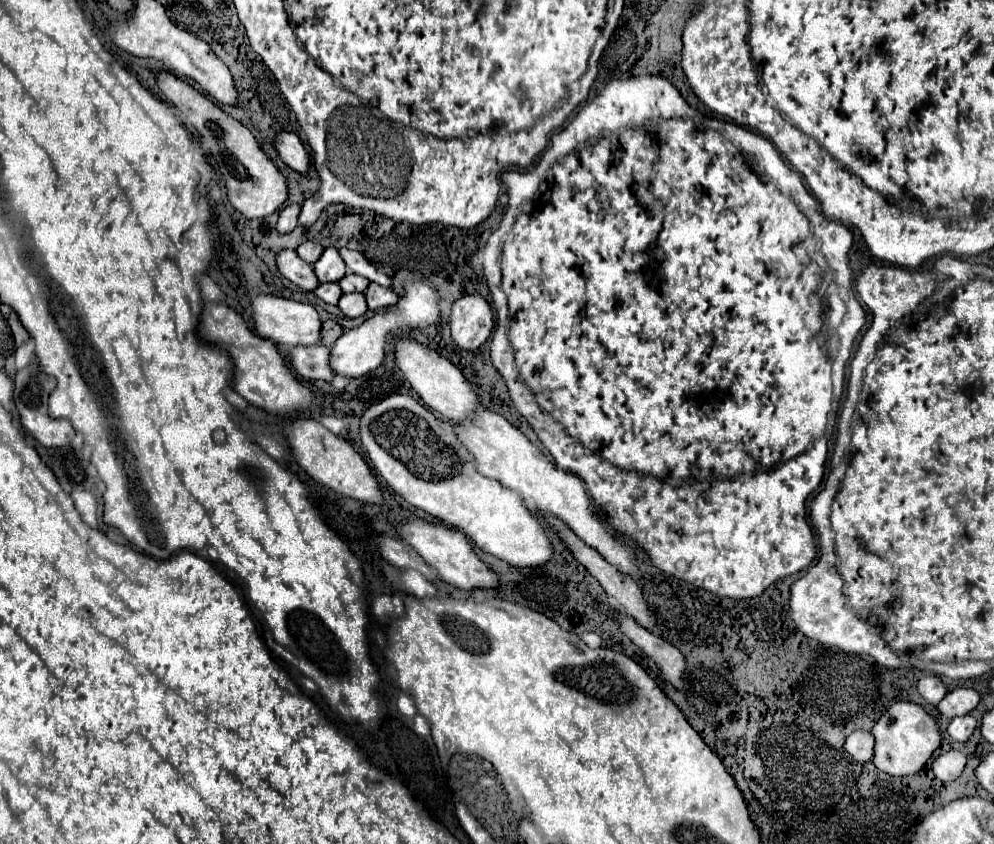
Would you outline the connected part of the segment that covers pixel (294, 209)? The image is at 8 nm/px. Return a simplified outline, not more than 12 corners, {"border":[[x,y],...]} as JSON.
{"border":[[286,206],[280,212],[276,230],[288,234],[296,228],[300,206]]}

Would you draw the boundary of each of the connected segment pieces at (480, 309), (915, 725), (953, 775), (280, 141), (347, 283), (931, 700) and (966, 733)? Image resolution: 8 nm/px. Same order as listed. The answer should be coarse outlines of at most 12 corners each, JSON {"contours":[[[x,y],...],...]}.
{"contours":[[[480,294],[454,302],[452,340],[480,348],[494,328],[494,310]],[[894,702],[876,722],[872,762],[916,774],[940,746],[920,704]],[[960,750],[940,754],[932,770],[942,782],[962,774],[966,756]],[[280,132],[276,150],[292,170],[306,174],[310,154],[296,134]],[[346,274],[338,284],[342,292],[364,292],[362,276]],[[924,676],[918,692],[928,704],[946,696],[946,686],[938,676]],[[966,714],[952,718],[948,734],[966,742],[976,728],[976,718]]]}

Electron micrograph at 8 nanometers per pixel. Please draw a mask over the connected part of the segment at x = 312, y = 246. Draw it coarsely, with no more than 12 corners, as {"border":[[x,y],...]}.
{"border":[[304,242],[296,248],[298,256],[314,264],[324,248],[318,242]]}

